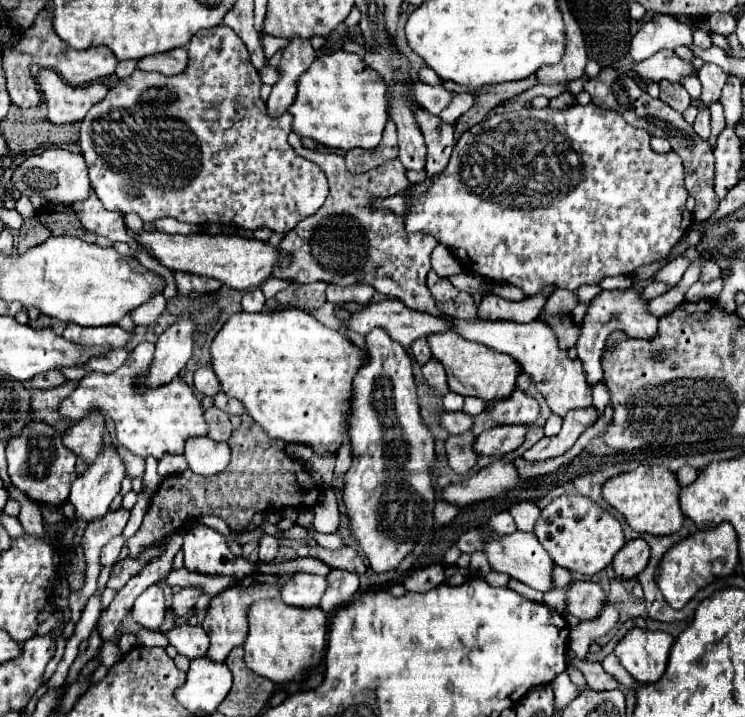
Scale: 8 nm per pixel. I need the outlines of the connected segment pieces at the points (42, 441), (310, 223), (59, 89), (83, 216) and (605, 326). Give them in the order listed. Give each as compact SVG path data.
M32 421L24 431L6 443L6 459L8 459L8 475L14 487L18 487L24 495L40 505L62 505L70 495L70 485L76 479L76 455L68 451L62 443L62 433L58 435L46 423Z
M288 135L292 149L316 163L328 177L330 193L324 205L308 219L300 221L282 241L280 249L294 255L290 267L276 269L276 277L292 279L294 283L314 283L326 281L334 285L354 285L368 283L386 297L402 301L406 307L416 311L426 311L440 315L434 299L426 287L426 275L430 271L430 253L438 245L436 239L422 233L408 233L404 223L392 211L372 211L370 199L374 195L388 197L394 193L408 191L410 181L406 179L406 169L398 159L382 163L380 167L366 173L350 173L344 165L344 157L336 153L316 153L302 145L300 137Z
M42 69L36 75L42 91L42 101L46 107L46 117L52 123L76 123L86 117L92 105L100 103L108 93L108 87L94 81L84 87L72 87L64 83L54 71Z
M90 191L88 199L72 203L72 209L78 215L80 223L90 233L106 237L110 241L128 243L134 251L142 249L136 241L128 237L124 217L120 213L112 213L112 211L104 209L104 205L100 203L100 199L98 199L98 195L94 191Z
M640 289L626 291L600 291L588 305L588 311L580 323L580 339L578 339L578 357L584 363L584 371L588 375L588 383L594 385L602 379L602 349L604 341L614 329L624 329L628 337L634 339L654 339L658 335L658 317L646 313L646 301L640 299Z

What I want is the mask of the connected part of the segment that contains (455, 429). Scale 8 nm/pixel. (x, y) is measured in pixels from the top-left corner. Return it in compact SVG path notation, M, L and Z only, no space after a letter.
M442 411L438 415L438 423L452 435L458 435L458 433L464 433L472 427L472 419L470 415L462 413L462 411Z

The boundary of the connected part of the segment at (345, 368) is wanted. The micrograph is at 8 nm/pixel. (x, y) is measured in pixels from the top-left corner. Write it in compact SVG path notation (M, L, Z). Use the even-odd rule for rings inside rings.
M296 307L262 313L234 313L210 345L210 365L220 379L222 391L228 397L238 399L248 415L262 425L268 437L286 443L308 443L314 451L336 451L340 447L344 419L350 411L352 379L364 361L366 353L354 347L344 333L324 327L308 311Z

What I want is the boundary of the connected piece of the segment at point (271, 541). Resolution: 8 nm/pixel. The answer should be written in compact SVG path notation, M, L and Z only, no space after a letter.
M264 533L258 541L258 557L262 563L272 563L278 555L278 549L280 549L280 541L282 537L280 535L270 535L270 533Z

